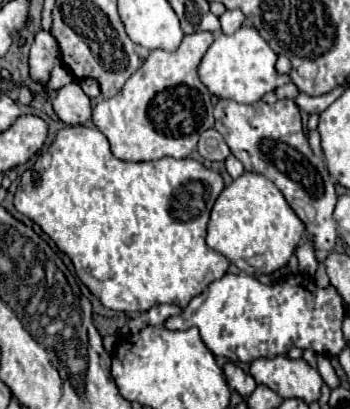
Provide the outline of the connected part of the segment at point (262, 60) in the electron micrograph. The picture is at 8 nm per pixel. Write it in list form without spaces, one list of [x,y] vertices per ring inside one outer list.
[[[241,27],[233,35],[219,33],[215,37],[197,67],[197,75],[211,95],[233,99],[237,103],[255,103],[265,93],[275,91],[275,87],[290,82],[289,75],[279,75],[275,71],[275,61],[277,55],[271,51],[267,41],[253,27]]]

